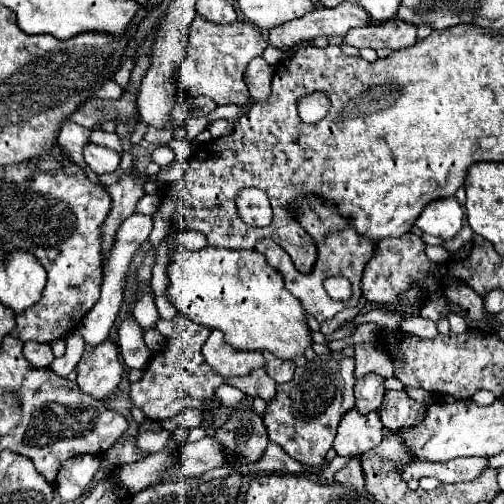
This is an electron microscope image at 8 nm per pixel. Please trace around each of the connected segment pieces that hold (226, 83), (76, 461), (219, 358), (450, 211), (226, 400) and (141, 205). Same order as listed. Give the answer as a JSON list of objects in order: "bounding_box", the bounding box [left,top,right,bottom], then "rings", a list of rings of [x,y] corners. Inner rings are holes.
[{"bounding_box":[177,17,267,107],"rings":[[[195,17],[187,39],[189,39],[189,47],[177,71],[177,87],[181,89],[181,93],[187,97],[207,95],[217,105],[231,105],[231,103],[241,107],[247,105],[249,91],[243,81],[243,73],[247,63],[253,57],[263,55],[267,47],[261,29],[245,21],[217,25],[217,23],[209,23],[207,19]]]},{"bounding_box":[55,455,101,503],"rings":[[[75,455],[73,459],[65,461],[55,479],[55,491],[59,493],[61,501],[65,503],[79,501],[87,485],[99,473],[99,469],[101,457],[97,455]]]},{"bounding_box":[203,331,265,377],"rings":[[[211,331],[209,339],[203,345],[205,361],[223,377],[245,377],[255,369],[265,367],[265,359],[261,353],[237,351],[223,341],[221,331]]]},{"bounding_box":[417,197,463,241],"rings":[[[455,197],[437,199],[423,209],[423,213],[417,219],[417,227],[423,233],[449,241],[463,227],[463,209]]]},{"bounding_box":[217,385,247,407],"rings":[[[221,385],[217,389],[217,395],[219,395],[219,401],[225,405],[225,407],[243,407],[247,403],[247,397],[245,393],[241,393],[237,387],[231,387],[231,385]]]},{"bounding_box":[135,195,161,215],"rings":[[[143,195],[141,201],[137,203],[135,211],[141,215],[153,215],[159,209],[159,203],[161,203],[159,195]]]}]

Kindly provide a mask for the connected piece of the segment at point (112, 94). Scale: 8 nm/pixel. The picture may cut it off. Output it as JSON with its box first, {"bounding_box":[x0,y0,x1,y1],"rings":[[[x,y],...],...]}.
{"bounding_box":[93,81,123,99],"rings":[[[109,81],[109,83],[103,83],[103,87],[93,93],[93,97],[97,97],[97,99],[119,99],[121,93],[123,93],[123,89],[115,81]]]}

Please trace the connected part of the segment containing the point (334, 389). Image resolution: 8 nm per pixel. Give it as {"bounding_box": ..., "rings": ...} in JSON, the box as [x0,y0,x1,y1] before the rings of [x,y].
{"bounding_box":[263,353,355,467],"rings":[[[327,353],[327,355],[319,355],[313,361],[309,361],[307,367],[297,369],[293,381],[277,385],[277,397],[267,405],[265,415],[263,415],[269,439],[279,443],[293,459],[301,461],[303,465],[323,467],[325,465],[325,455],[333,447],[339,419],[349,409],[353,409],[353,403],[355,403],[355,397],[353,397],[353,383],[355,383],[353,369],[355,369],[355,359],[353,357],[343,357],[339,353]]]}

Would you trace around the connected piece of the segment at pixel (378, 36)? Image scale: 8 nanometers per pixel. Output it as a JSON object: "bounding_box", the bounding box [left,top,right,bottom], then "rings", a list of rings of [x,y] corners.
{"bounding_box":[343,19,417,51],"rings":[[[391,19],[373,27],[367,27],[367,25],[353,27],[353,31],[349,31],[343,37],[343,41],[347,41],[347,45],[353,45],[357,49],[371,47],[377,51],[377,49],[389,47],[397,51],[397,49],[405,49],[417,43],[417,27],[401,19]]]}

